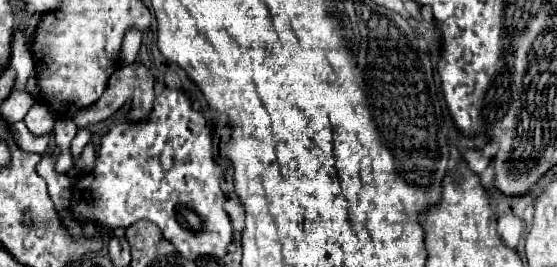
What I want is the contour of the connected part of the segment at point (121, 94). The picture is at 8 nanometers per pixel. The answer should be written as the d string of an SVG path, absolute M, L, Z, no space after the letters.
M136 61L136 63L130 63L130 65L122 65L112 77L110 77L110 81L108 81L108 87L106 87L106 91L104 91L104 95L100 97L100 101L96 101L96 105L90 105L88 109L82 109L80 113L76 113L74 115L74 123L78 125L78 127L86 127L86 125L90 125L90 123L98 123L98 121L102 121L102 119L106 119L106 117L110 117L114 111L118 111L128 99L132 99L132 111L130 111L130 115L128 115L128 119L142 119L142 117L146 117L148 113L150 113L150 109L152 109L152 103L154 103L154 77L152 77L152 73L148 71L148 67L146 65L142 65L140 61Z

